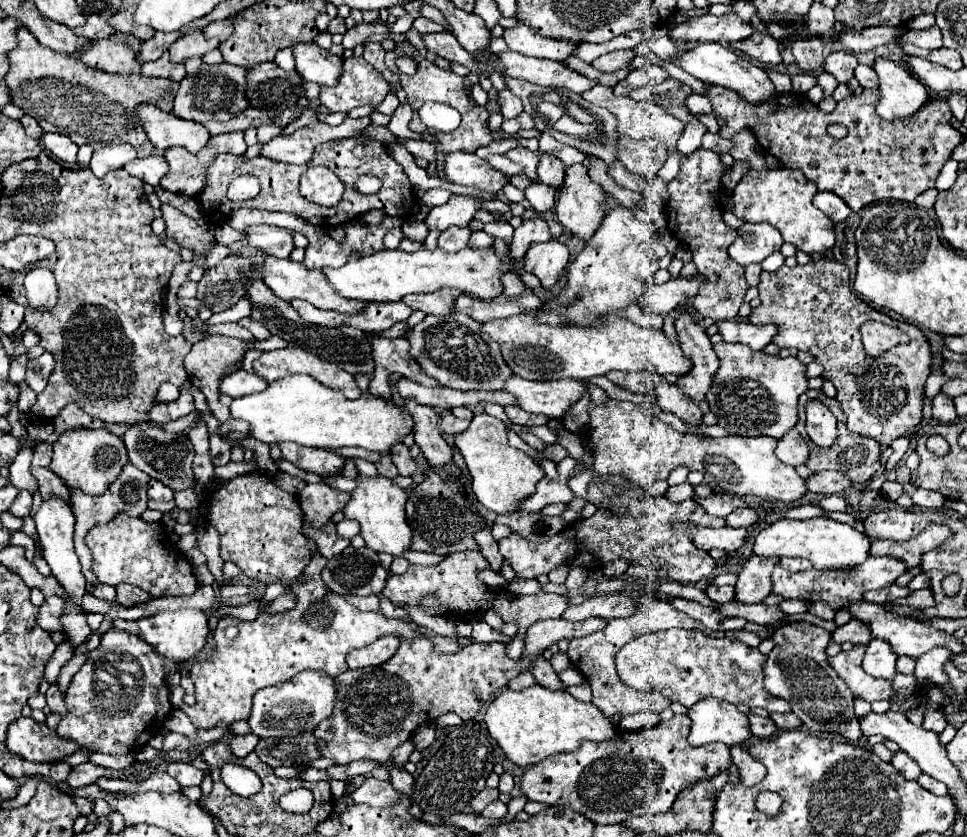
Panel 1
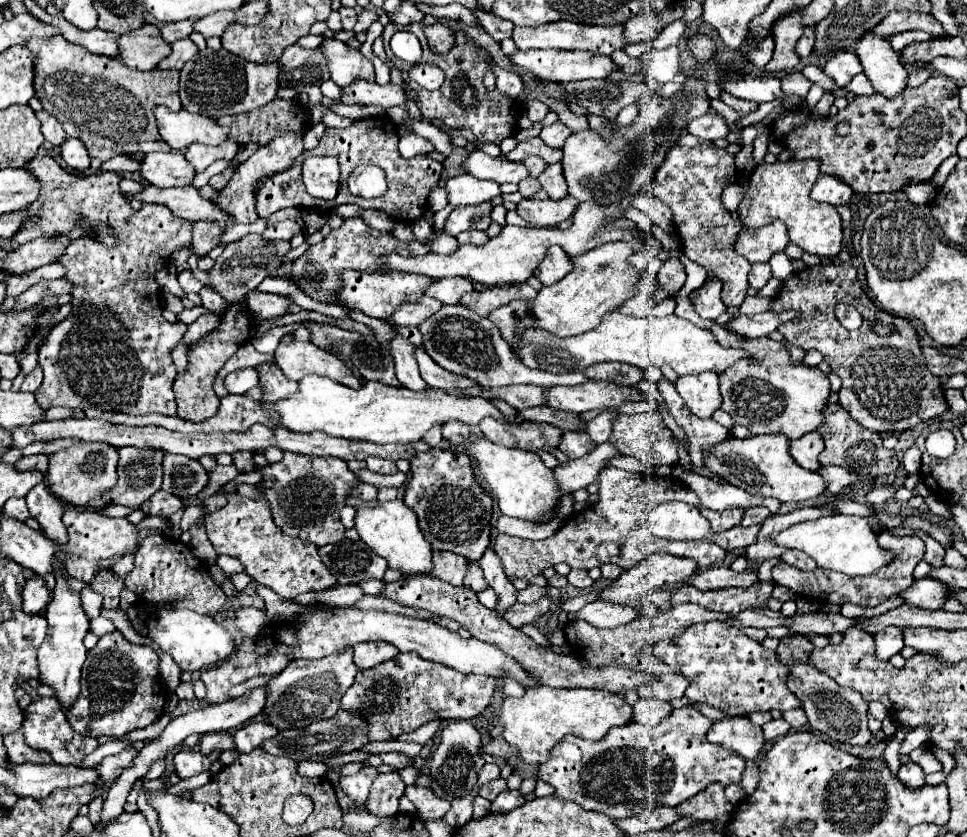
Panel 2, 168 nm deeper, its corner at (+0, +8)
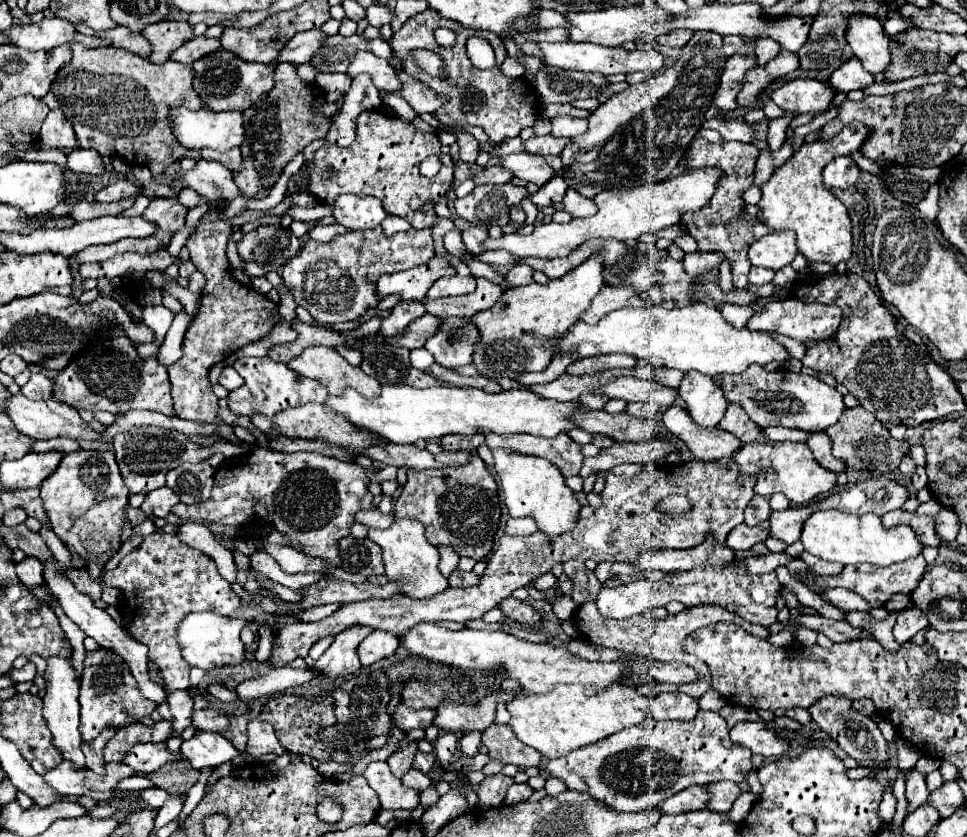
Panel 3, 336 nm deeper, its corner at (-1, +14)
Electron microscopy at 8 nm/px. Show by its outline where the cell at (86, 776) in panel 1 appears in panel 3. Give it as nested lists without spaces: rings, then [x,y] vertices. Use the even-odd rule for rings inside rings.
[[[165,742],[161,744],[139,744],[133,746],[133,750],[125,756],[125,764],[131,766],[137,772],[143,774],[151,774],[157,772],[161,766],[165,766],[167,762],[179,762],[183,760],[183,756],[177,752],[173,754]]]

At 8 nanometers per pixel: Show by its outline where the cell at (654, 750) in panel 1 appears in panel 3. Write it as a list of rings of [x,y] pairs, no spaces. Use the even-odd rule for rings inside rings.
[[[699,710],[695,720],[691,720],[691,722],[671,722],[671,720],[659,722],[655,718],[647,718],[643,724],[625,728],[617,734],[611,734],[609,738],[583,746],[563,758],[549,760],[547,770],[551,772],[551,776],[563,780],[569,790],[587,792],[593,798],[611,806],[613,810],[639,812],[639,810],[657,806],[665,798],[673,796],[679,790],[685,790],[693,784],[711,784],[711,782],[719,782],[719,780],[743,782],[747,778],[747,774],[753,770],[751,756],[753,756],[751,750],[747,750],[743,746],[735,746],[735,742],[731,742],[729,728],[719,712]]]

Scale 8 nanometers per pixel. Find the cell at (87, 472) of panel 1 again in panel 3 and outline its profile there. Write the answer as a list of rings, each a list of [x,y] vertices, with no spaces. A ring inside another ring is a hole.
[[[71,452],[65,454],[59,468],[41,484],[41,500],[59,540],[83,560],[115,554],[121,548],[121,530],[129,490],[119,474],[115,454],[111,452]]]

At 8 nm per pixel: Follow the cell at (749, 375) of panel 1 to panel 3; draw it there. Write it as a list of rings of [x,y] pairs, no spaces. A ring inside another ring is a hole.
[[[749,366],[741,374],[723,374],[723,392],[725,392],[725,398],[729,402],[741,404],[745,408],[745,412],[749,414],[749,418],[753,422],[757,422],[759,426],[763,426],[763,428],[767,428],[767,426],[785,426],[785,428],[797,428],[797,430],[805,430],[805,432],[823,432],[839,420],[843,410],[847,410],[847,406],[843,404],[843,394],[837,392],[833,386],[825,384],[823,380],[811,378],[807,374],[767,372],[761,366]]]

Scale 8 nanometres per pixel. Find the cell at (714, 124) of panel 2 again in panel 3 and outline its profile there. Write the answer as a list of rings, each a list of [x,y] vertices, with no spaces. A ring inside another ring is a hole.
[[[713,118],[707,120],[703,128],[713,128],[717,130],[723,140],[737,140],[743,144],[753,144],[755,142],[755,132],[753,128],[743,120],[721,120],[721,118]]]

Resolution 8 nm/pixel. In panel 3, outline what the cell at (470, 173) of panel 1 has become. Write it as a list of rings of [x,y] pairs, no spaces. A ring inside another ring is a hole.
[[[529,152],[509,154],[501,162],[505,168],[509,168],[517,178],[523,178],[527,182],[533,182],[537,186],[543,186],[545,182],[555,176],[555,170],[545,162],[543,156],[535,156]]]

